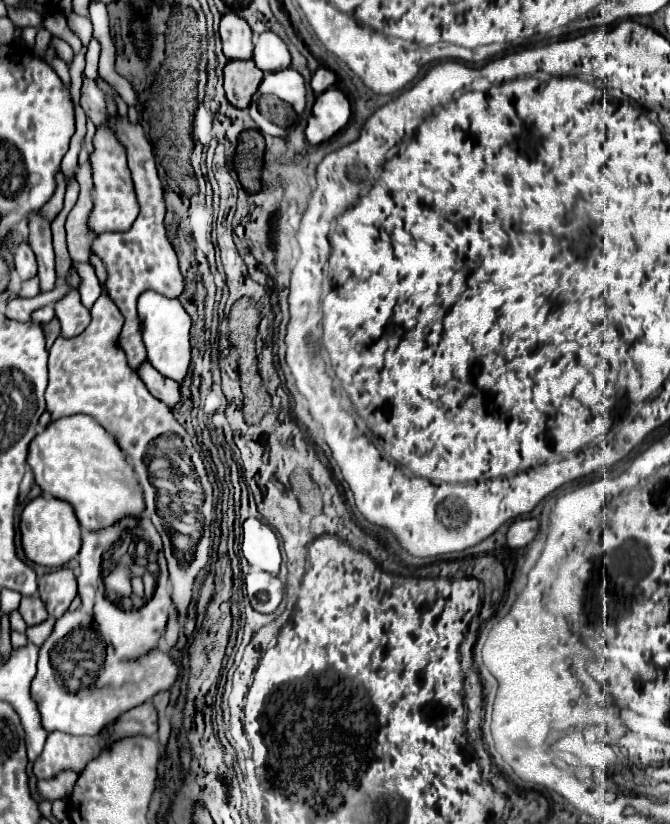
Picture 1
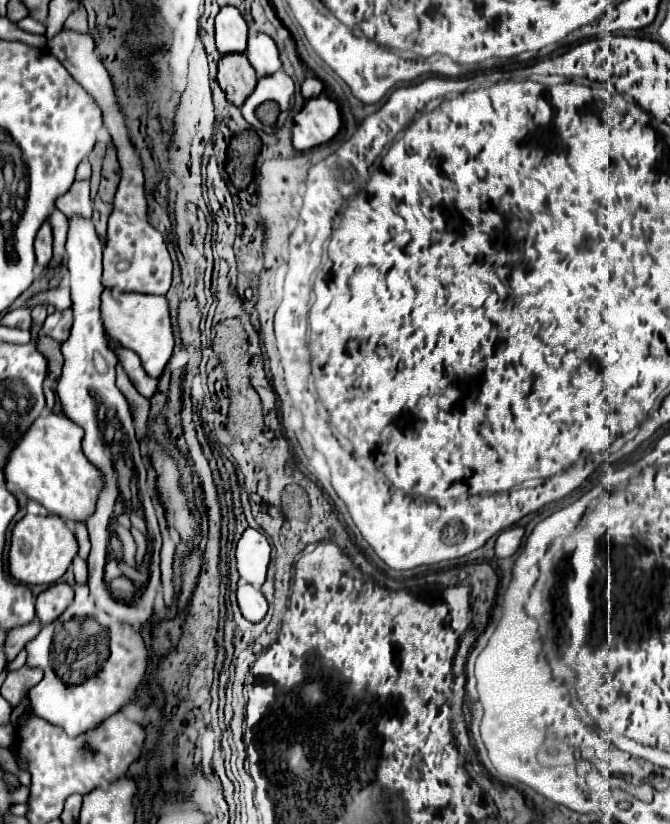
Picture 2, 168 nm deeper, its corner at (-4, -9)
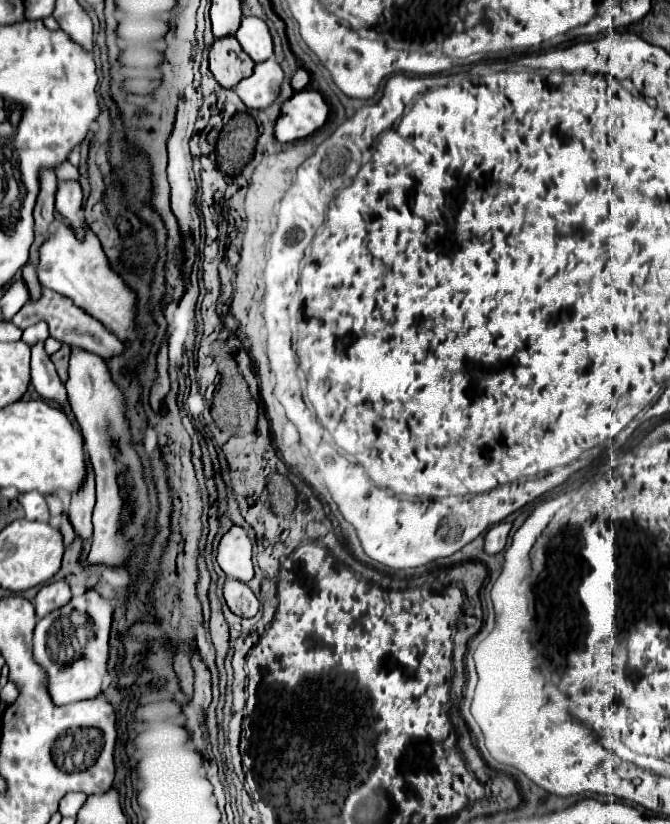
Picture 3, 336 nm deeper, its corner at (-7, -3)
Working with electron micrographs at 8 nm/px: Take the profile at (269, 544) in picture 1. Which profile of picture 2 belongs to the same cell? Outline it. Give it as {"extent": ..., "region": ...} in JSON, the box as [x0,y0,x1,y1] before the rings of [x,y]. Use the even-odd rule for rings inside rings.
{"extent":[236,527,272,587],"region":[[[248,527],[236,545],[236,561],[240,577],[252,583],[254,587],[262,587],[270,565],[270,553],[272,547],[266,535]]]}

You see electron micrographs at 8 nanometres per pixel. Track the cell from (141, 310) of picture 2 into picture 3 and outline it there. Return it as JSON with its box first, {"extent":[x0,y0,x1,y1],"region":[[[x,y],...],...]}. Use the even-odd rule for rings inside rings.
{"extent":[37,225,135,339],"region":[[[69,225],[57,227],[39,247],[37,279],[43,287],[69,297],[91,317],[101,321],[119,339],[125,339],[127,331],[133,327],[135,293],[109,267],[109,261],[105,259],[105,253],[99,245],[99,239],[91,231],[85,229],[85,235],[79,239]]]}

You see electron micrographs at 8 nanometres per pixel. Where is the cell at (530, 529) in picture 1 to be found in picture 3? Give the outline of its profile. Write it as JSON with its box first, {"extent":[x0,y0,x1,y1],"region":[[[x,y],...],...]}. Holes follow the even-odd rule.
{"extent":[485,523,511,555],"region":[[[497,523],[493,525],[487,535],[485,535],[485,553],[489,555],[495,555],[499,551],[505,549],[507,545],[507,537],[509,537],[509,531],[511,531],[511,523]]]}

